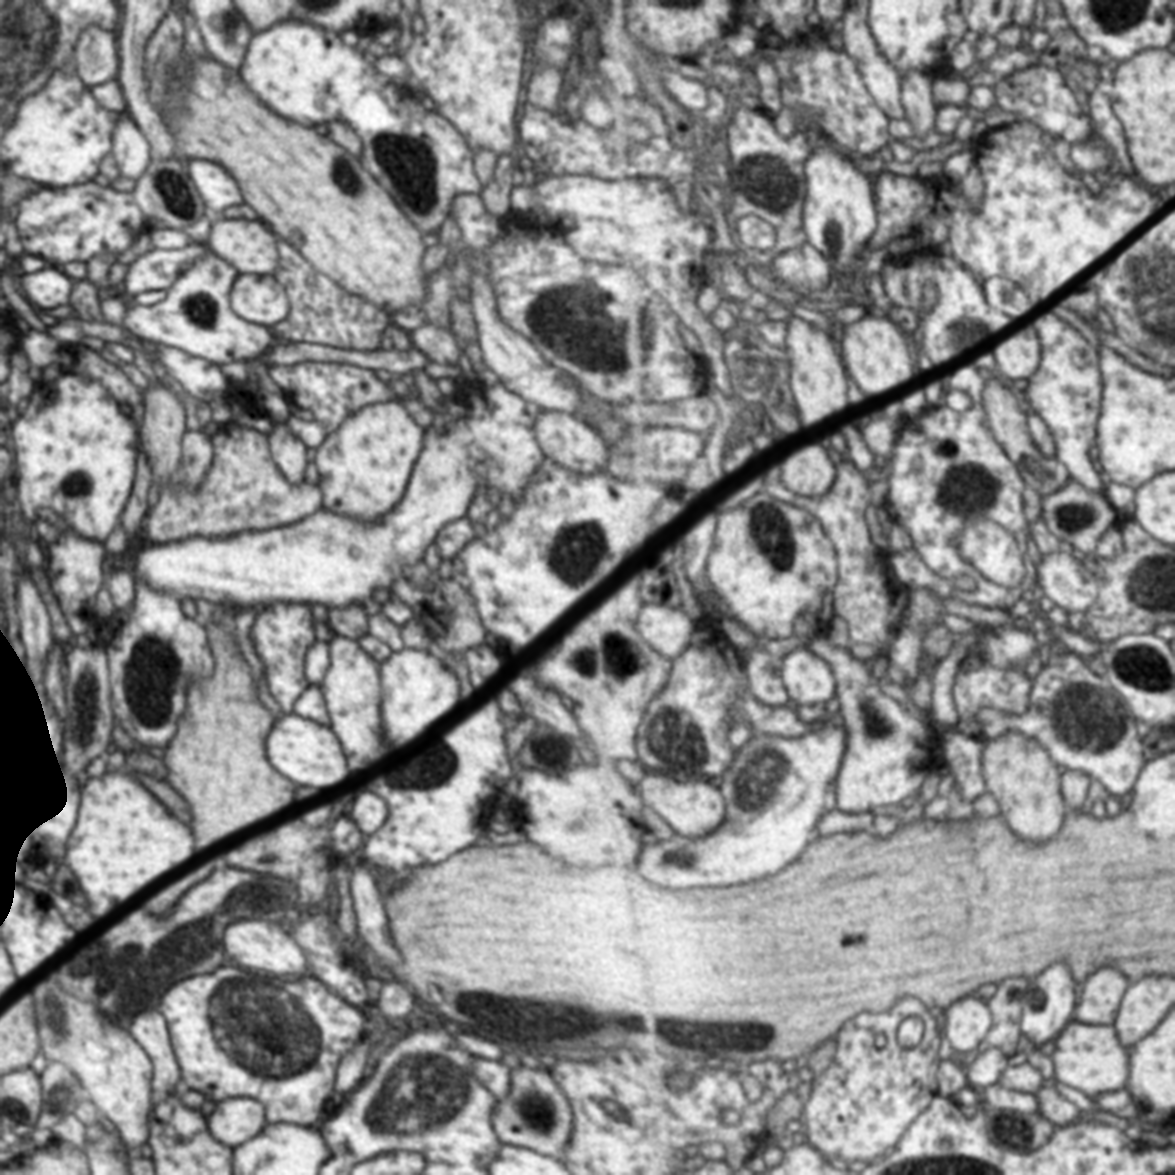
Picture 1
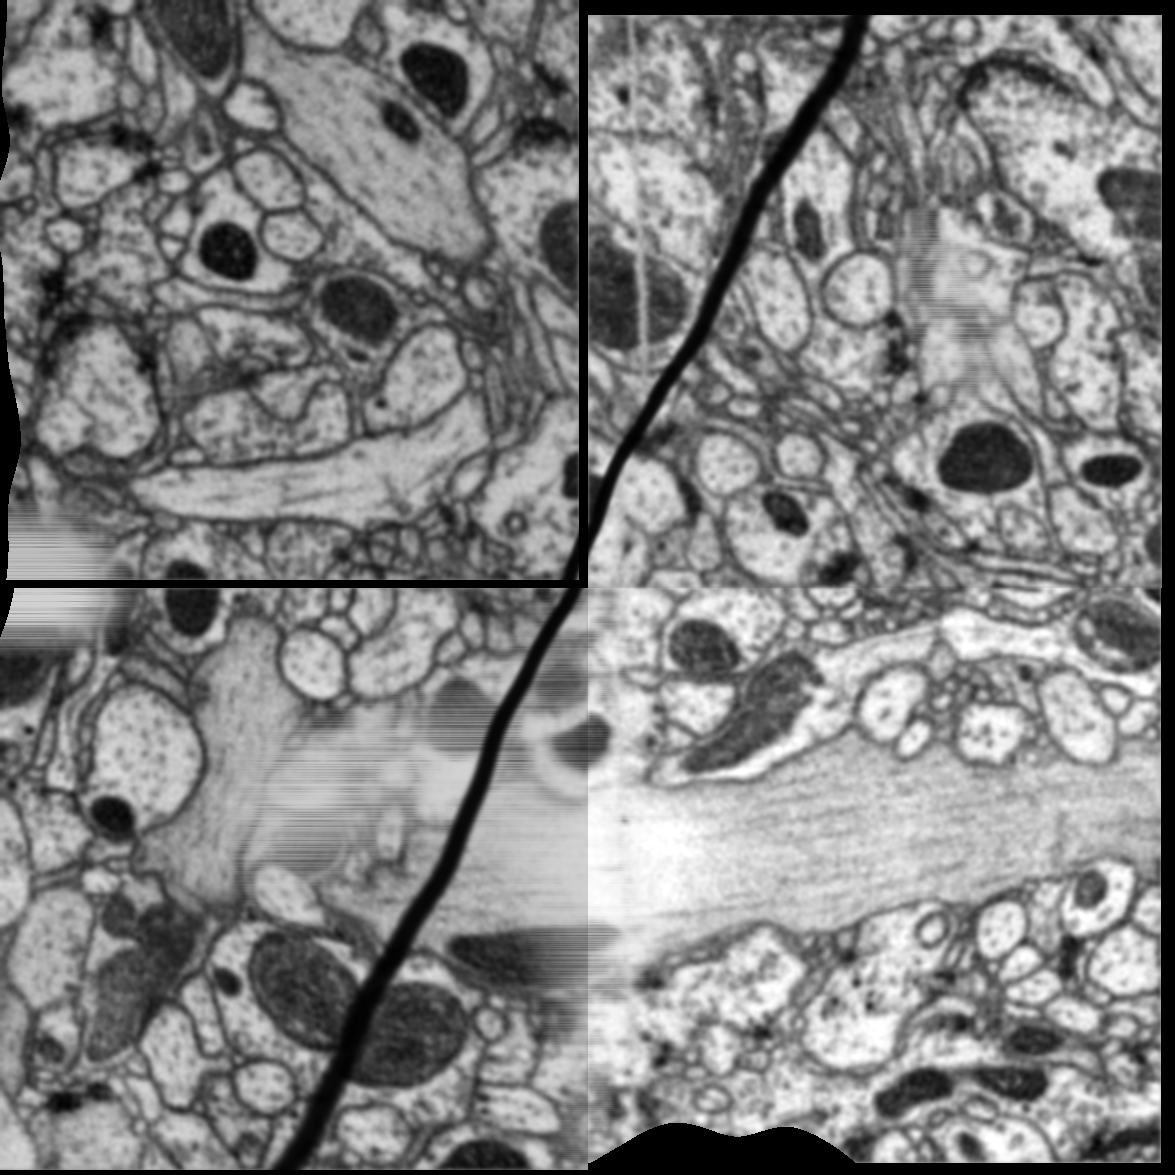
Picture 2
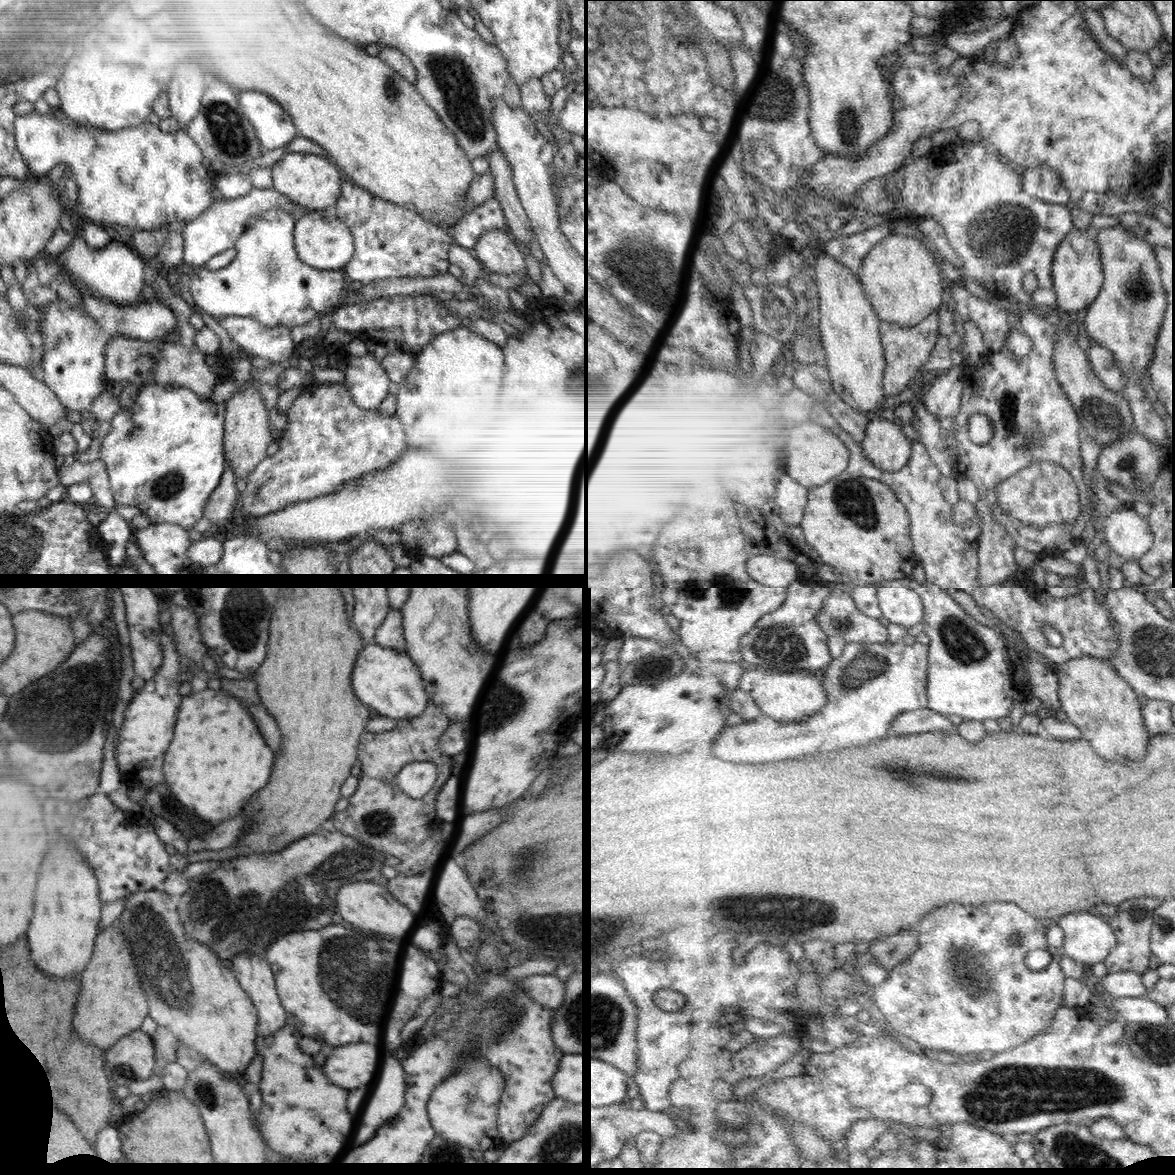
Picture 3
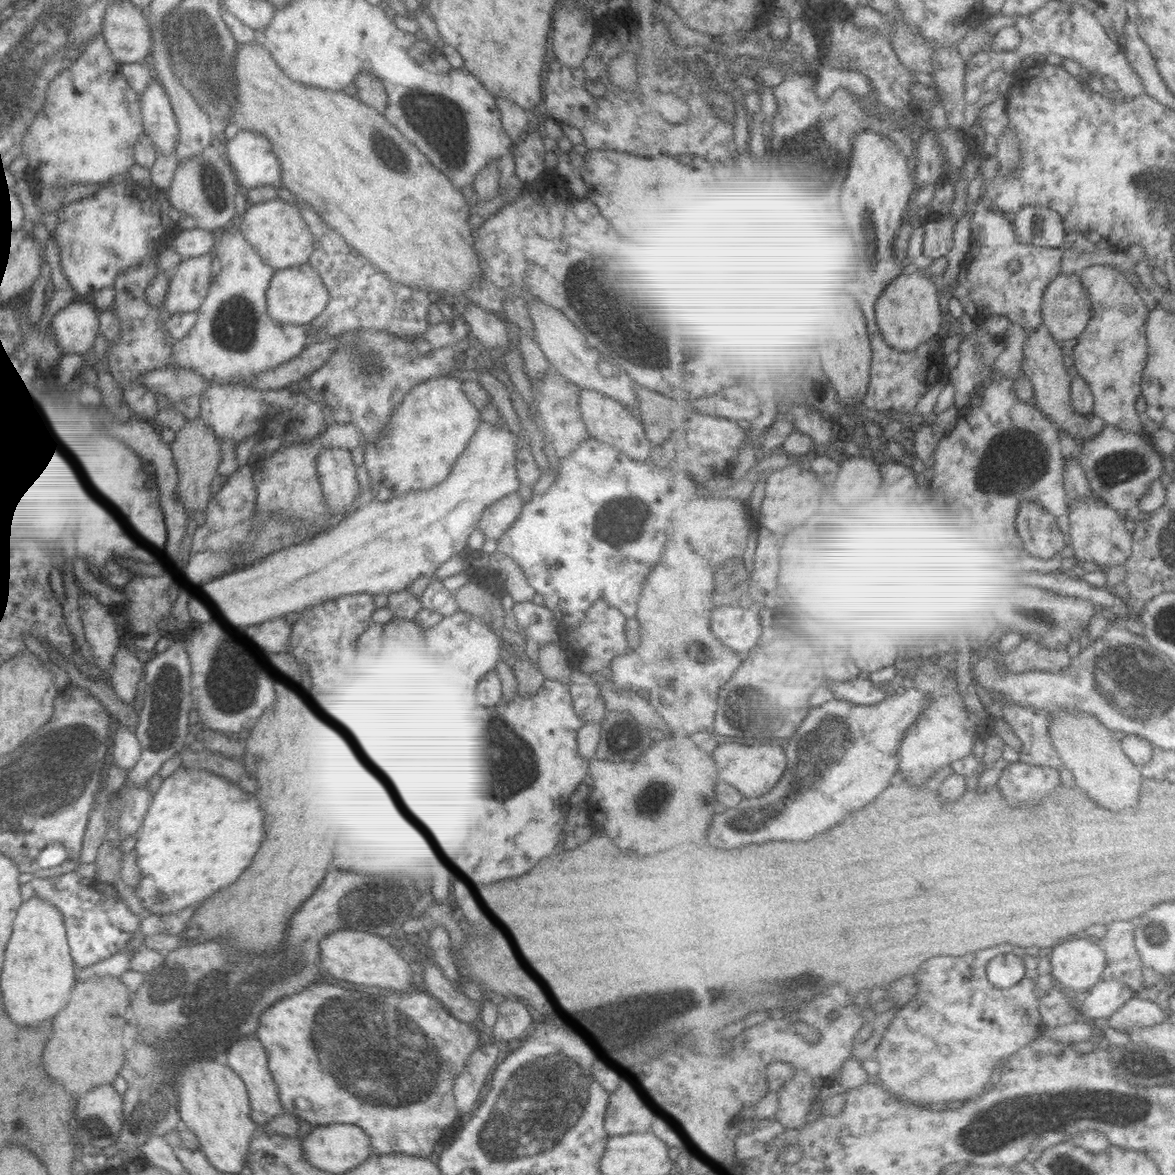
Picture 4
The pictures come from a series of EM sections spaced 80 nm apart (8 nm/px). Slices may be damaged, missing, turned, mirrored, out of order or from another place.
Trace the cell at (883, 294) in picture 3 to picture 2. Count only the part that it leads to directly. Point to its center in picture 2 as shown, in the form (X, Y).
(861, 292)

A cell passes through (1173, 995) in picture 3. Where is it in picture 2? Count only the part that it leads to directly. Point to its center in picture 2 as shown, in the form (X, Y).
(1037, 989)

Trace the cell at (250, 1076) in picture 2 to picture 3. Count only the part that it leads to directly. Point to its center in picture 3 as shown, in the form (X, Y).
(351, 1067)

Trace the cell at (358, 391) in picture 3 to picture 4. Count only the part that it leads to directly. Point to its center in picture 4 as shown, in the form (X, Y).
(335, 473)

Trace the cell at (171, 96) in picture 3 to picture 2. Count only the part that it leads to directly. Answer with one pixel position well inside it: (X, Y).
(141, 58)

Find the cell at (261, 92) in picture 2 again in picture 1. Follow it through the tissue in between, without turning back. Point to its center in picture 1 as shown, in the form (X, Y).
(215, 186)

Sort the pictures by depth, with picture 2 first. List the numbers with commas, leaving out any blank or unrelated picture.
2, 4, 1, 3

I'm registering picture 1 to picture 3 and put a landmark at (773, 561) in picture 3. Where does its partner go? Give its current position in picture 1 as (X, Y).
(671, 613)

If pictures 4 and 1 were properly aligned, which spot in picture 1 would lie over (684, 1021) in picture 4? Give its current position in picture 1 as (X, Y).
(628, 1041)

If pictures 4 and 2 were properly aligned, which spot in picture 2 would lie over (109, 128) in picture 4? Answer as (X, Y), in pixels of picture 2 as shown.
(95, 78)

